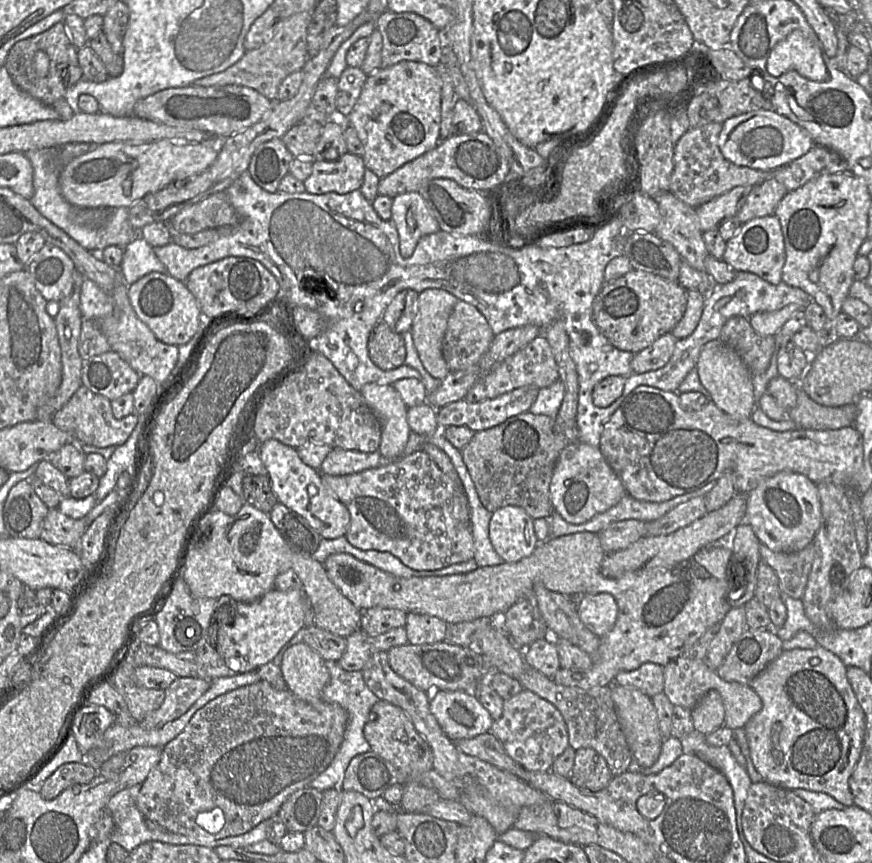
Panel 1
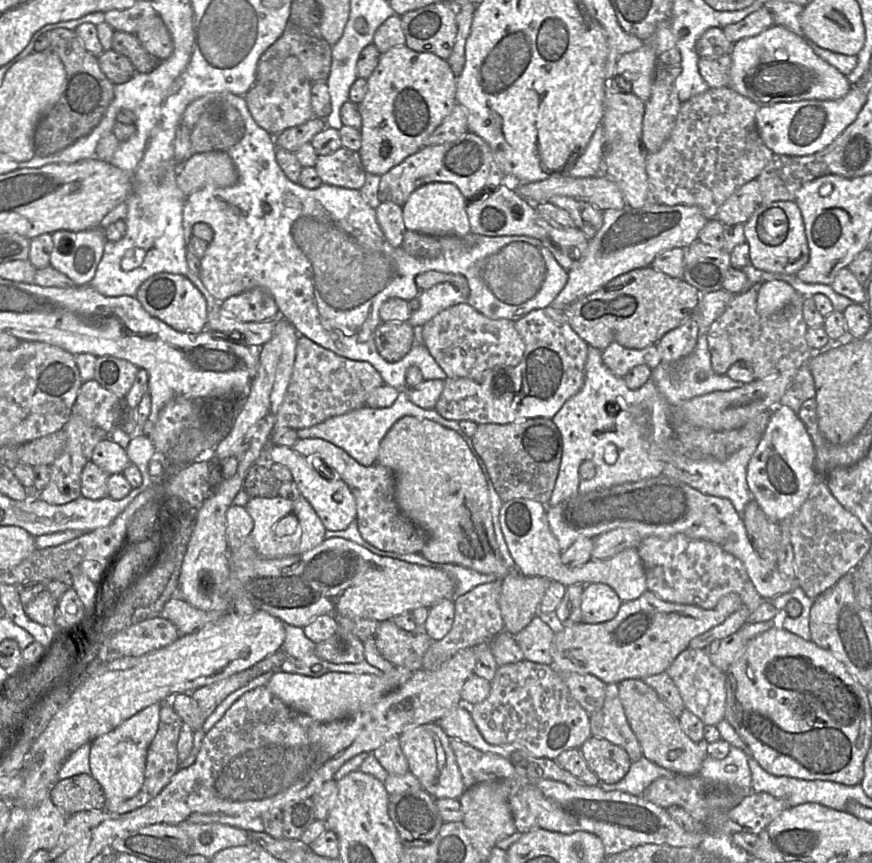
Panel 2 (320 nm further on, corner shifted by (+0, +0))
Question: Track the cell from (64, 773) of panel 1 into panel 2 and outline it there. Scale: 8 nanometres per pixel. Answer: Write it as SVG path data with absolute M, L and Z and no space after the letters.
M78 774L58 781L50 791L53 804L65 815L104 810L106 796L92 775Z

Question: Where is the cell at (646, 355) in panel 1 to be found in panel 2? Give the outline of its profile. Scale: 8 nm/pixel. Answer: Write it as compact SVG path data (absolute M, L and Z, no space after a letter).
M612 343L602 351L602 360L606 367L618 377L624 377L638 365L646 365L654 369L662 361L656 345L644 349L630 349L617 343Z

